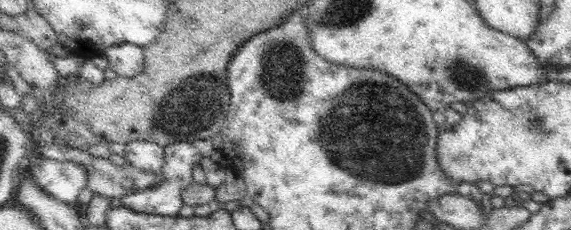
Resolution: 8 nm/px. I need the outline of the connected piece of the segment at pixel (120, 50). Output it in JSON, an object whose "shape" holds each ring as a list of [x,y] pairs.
{"shape":[[[120,43],[108,47],[104,53],[109,65],[119,77],[133,77],[144,68],[144,51],[134,43]]]}

